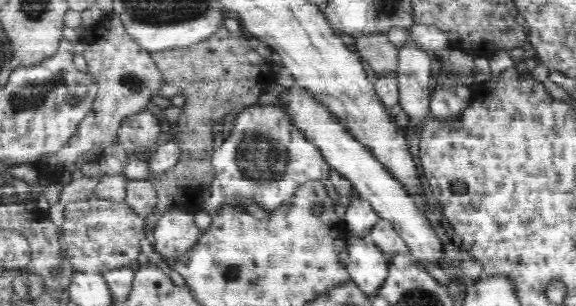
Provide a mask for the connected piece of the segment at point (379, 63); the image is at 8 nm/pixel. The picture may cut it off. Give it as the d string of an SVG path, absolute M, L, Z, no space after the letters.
M387 34L355 36L355 46L364 61L368 63L375 76L387 76L398 71L399 48L394 46Z

